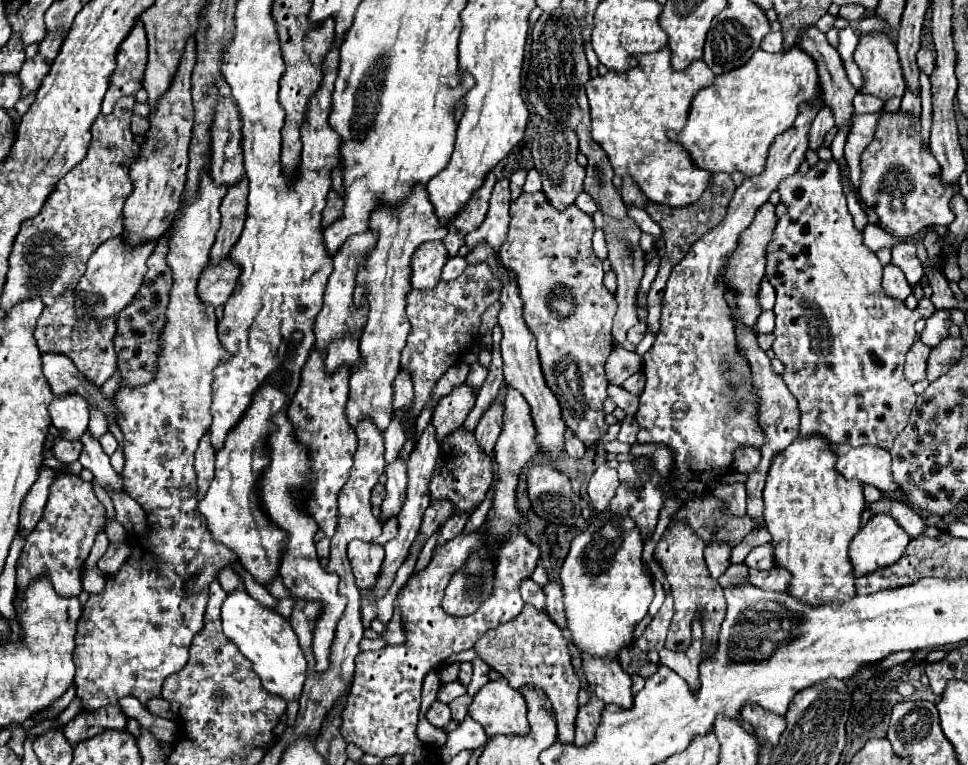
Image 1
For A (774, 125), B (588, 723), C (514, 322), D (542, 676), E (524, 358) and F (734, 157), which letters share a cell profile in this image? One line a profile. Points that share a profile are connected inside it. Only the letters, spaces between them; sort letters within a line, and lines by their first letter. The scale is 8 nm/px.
A F
B
C E
D

